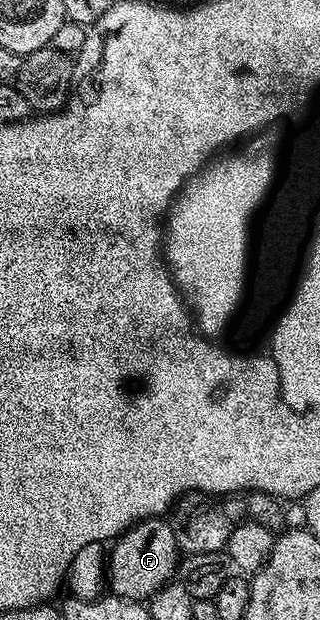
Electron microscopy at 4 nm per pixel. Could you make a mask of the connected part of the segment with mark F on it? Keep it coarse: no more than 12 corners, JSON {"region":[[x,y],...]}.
{"region":[[142,519],[110,544],[118,599],[150,600],[176,578],[170,522]]}

